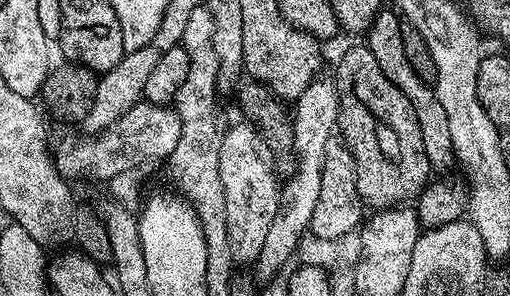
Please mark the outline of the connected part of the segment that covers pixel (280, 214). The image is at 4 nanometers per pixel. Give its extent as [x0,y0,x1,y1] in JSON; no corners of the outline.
[254,76,337,278]

